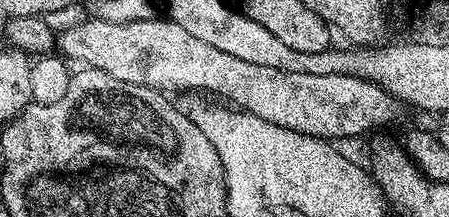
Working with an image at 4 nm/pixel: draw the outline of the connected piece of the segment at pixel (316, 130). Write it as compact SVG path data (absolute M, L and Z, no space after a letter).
M155 16L150 19L136 20L134 23L109 23L98 17L91 17L91 22L82 22L79 26L70 26L63 34L59 33L56 38L56 46L71 63L82 62L83 67L108 72L108 76L116 76L116 80L124 80L128 84L137 86L147 86L159 92L171 92L170 90L207 90L210 94L219 94L231 107L245 110L252 116L260 116L260 120L268 120L268 124L276 124L280 128L292 128L292 132L300 132L304 136L313 138L324 138L327 140L338 140L334 138L354 138L357 134L366 134L373 126L386 126L389 122L394 122L401 116L403 107L398 99L390 95L384 88L372 84L363 78L348 76L347 74L329 74L328 76L312 76L308 72L280 72L276 68L260 68L260 64L248 64L248 60L239 60L237 56L228 56L228 52L220 52L220 48L212 48L212 44L207 44L205 40L200 40L197 36L191 36L185 28L180 28L180 24L167 20L165 17Z

